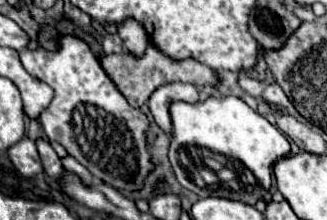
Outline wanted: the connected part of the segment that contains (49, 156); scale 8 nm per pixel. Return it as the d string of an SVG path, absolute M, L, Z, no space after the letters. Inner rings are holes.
M37 138L35 140L35 146L37 146L37 152L41 156L41 164L43 164L43 170L49 178L59 178L59 174L63 172L63 166L61 166L61 160L59 156L55 154L55 150L51 148L51 144L43 138Z

